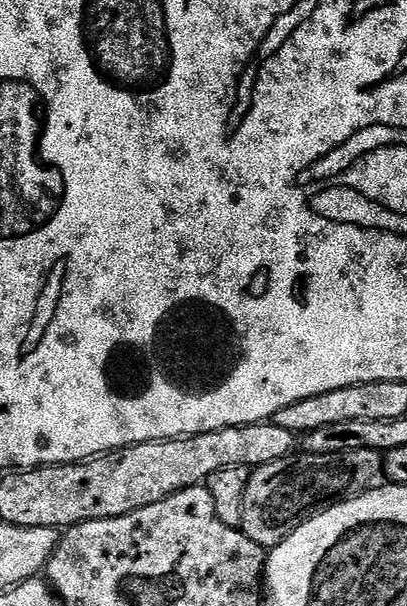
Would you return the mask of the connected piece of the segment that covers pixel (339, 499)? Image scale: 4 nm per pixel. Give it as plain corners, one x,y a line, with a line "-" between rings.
347,449
347,453
322,455
294,453
252,468
247,494
243,496
243,521
239,530
260,547
272,549
311,517
386,483
385,456
379,451

